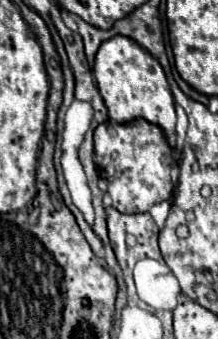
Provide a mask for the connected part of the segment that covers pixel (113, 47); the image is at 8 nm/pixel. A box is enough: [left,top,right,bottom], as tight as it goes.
[93,36,177,148]

